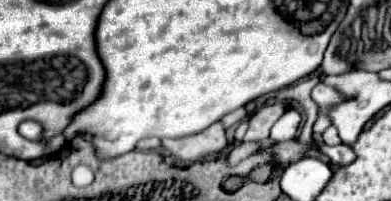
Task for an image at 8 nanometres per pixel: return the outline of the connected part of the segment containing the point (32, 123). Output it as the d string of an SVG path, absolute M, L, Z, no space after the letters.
M25 120L25 122L21 122L18 127L18 132L23 138L33 140L33 142L43 140L43 126L37 120Z

